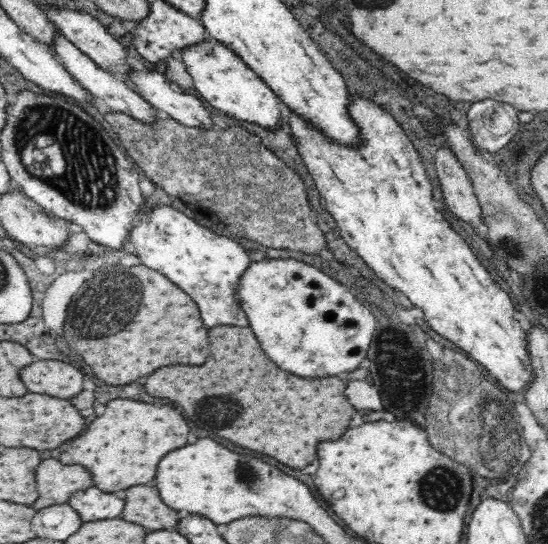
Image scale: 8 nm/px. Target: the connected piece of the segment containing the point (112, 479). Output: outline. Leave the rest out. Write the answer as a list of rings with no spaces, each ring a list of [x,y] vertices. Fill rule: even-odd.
[[[113,399],[107,403],[105,413],[97,417],[83,435],[71,441],[69,449],[61,455],[61,463],[69,463],[69,465],[79,463],[91,471],[93,481],[99,489],[119,491],[119,489],[127,489],[133,485],[143,485],[143,483],[153,481],[157,475],[157,465],[161,457],[173,449],[185,447],[187,435],[189,435],[189,427],[185,419],[169,405],[151,405],[151,403],[139,403],[139,401],[129,401],[129,399]]]

